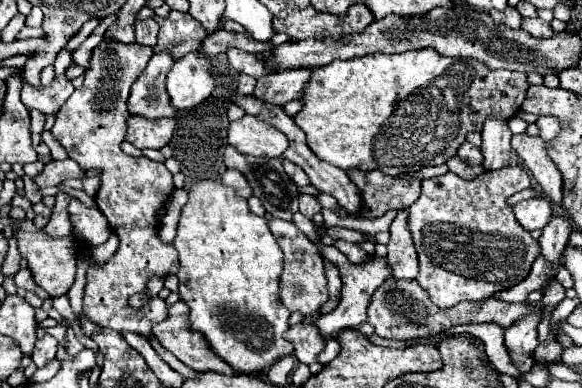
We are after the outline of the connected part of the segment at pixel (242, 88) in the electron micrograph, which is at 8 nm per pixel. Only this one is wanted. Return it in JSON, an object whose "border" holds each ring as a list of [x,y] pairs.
{"border":[[[240,74],[240,78],[238,78],[238,84],[236,84],[236,94],[244,94],[244,96],[248,96],[248,90],[252,92],[254,84],[256,84],[256,80],[254,80],[252,76]]]}

